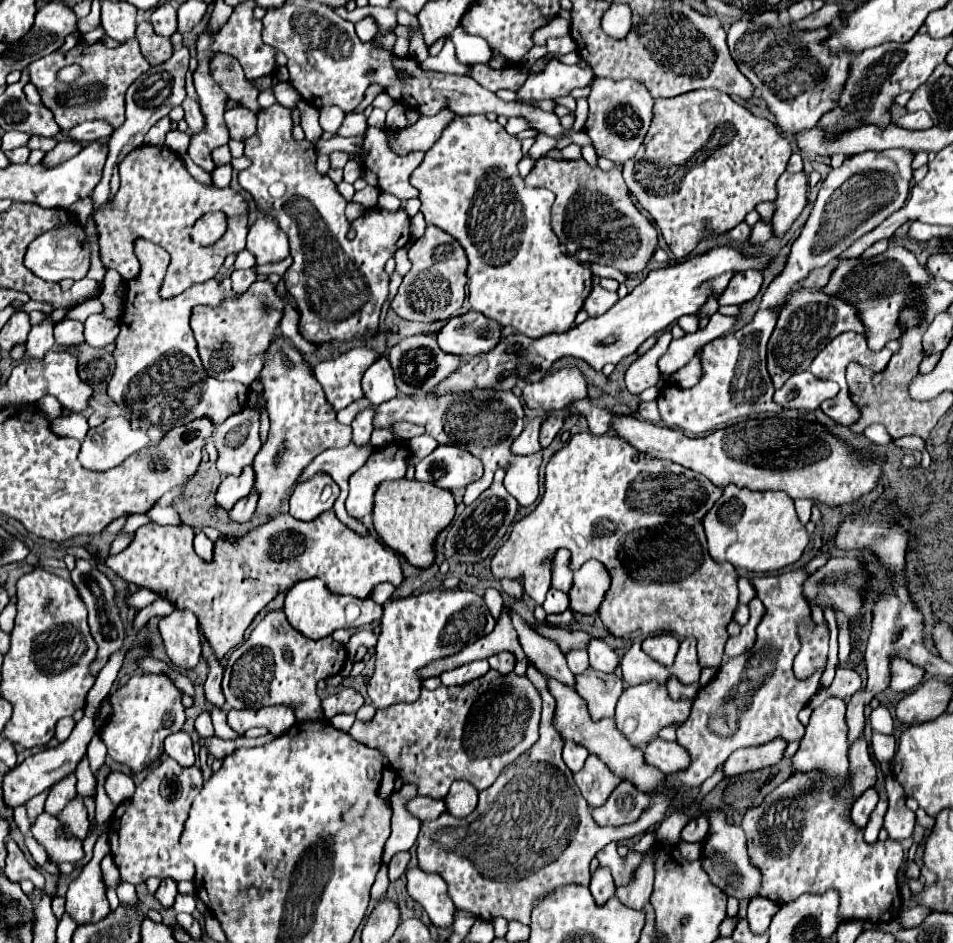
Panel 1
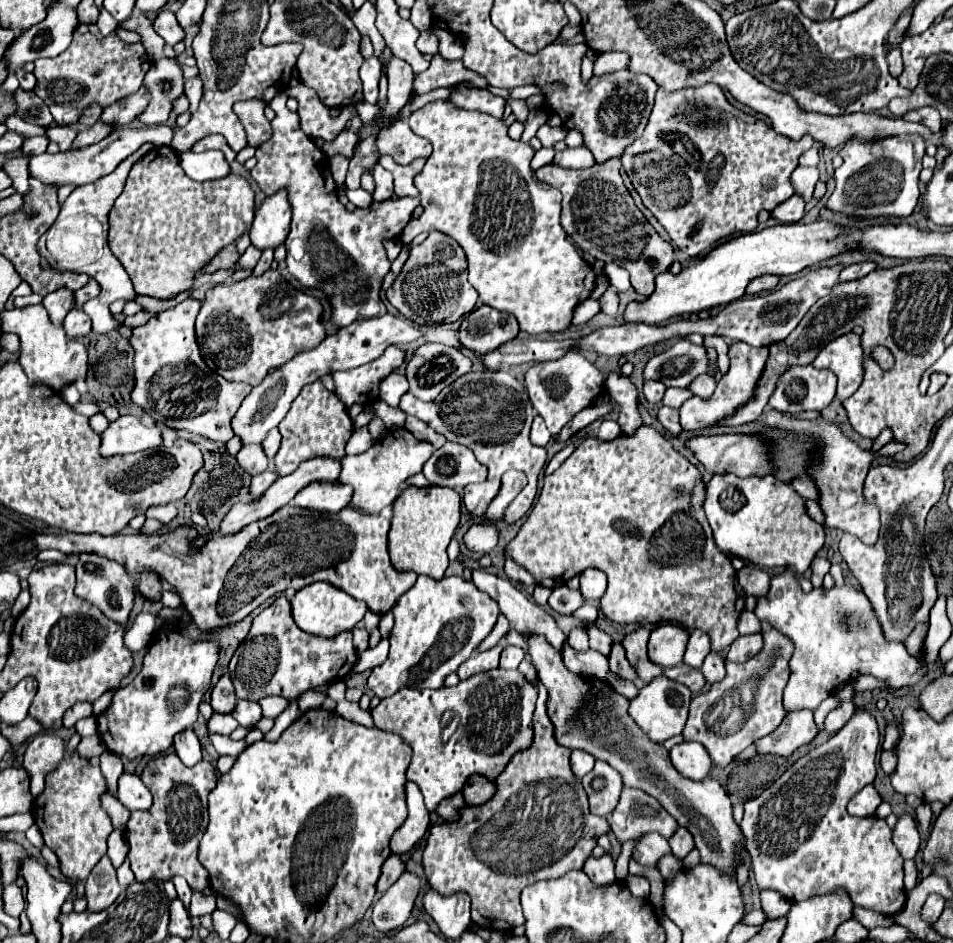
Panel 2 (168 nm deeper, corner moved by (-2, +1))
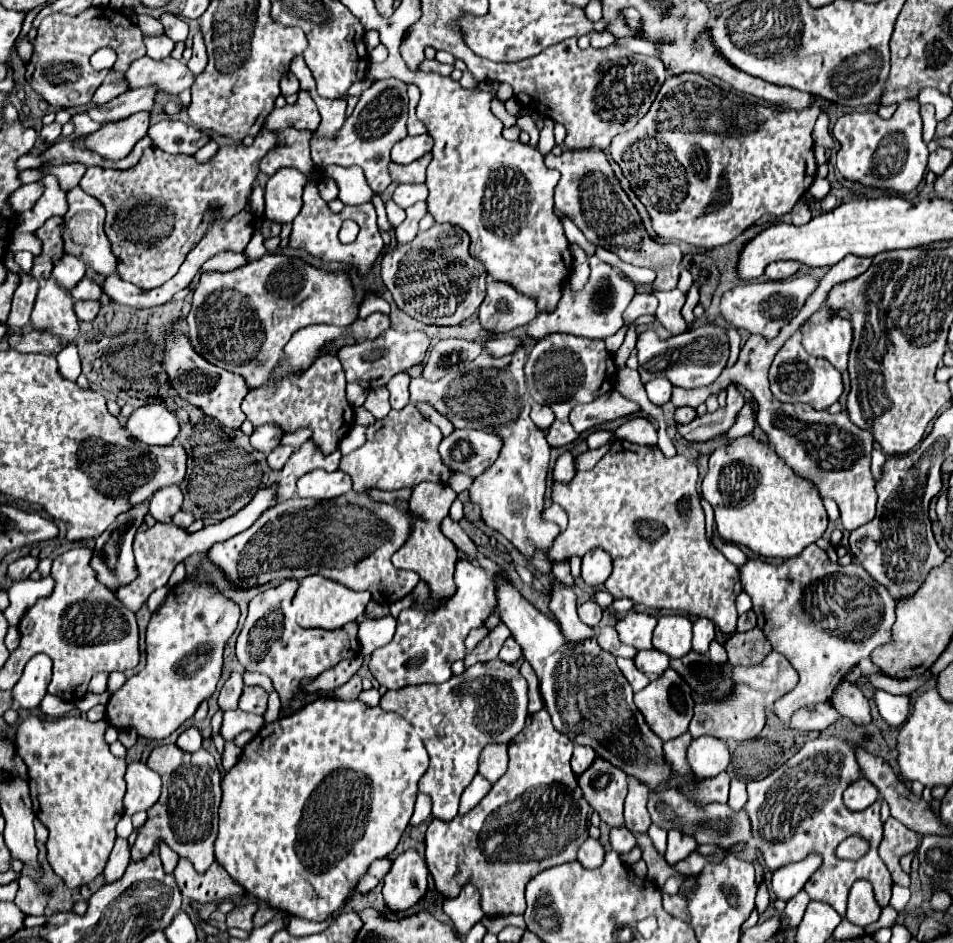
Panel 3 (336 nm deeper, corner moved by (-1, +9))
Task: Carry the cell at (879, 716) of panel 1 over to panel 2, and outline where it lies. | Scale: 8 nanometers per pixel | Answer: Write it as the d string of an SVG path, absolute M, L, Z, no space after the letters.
M886 723L886 733L884 733L884 743L882 743L882 747L884 749L894 749L896 747L896 743L898 743L898 739L900 739L900 731L898 731L898 727L896 727L896 723Z

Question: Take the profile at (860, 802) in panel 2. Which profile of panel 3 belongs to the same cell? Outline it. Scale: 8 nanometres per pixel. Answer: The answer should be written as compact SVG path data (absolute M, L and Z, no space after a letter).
M859 777L857 783L851 783L845 793L843 793L843 803L851 809L851 811L861 811L865 807L869 807L875 799L877 799L879 791L875 789L875 785L871 785L865 777Z

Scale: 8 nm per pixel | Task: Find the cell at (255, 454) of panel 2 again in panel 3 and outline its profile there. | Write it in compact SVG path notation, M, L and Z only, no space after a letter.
M269 423L269 425L261 425L253 431L251 435L251 445L261 451L261 453L271 453L275 447L279 447L281 443L281 437L285 433L279 431L279 427L275 427L275 423Z

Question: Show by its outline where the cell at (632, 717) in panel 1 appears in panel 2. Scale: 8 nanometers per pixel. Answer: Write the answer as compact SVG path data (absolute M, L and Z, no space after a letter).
M660 675L652 679L646 687L640 689L640 693L630 701L628 715L636 721L636 725L654 741L654 743L664 743L666 739L680 735L686 719L688 719L688 705L690 705L692 693L688 687Z

